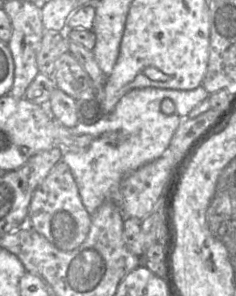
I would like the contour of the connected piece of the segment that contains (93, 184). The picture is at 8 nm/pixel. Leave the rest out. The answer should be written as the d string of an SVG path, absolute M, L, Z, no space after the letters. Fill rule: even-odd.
M203 86L193 90L174 90L146 87L132 89L117 103L113 112L105 114L98 122L87 125L78 123L69 128L74 136L90 135L92 142L86 151L65 150L63 159L70 168L77 184L82 203L92 215L106 200L116 197L116 191L122 179L145 164L160 158L169 147L170 141L183 119L202 101L208 99L209 93ZM163 99L170 99L176 108L173 115L161 112ZM118 132L118 144L113 146L100 137L103 133Z

